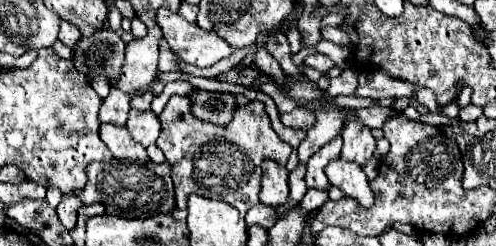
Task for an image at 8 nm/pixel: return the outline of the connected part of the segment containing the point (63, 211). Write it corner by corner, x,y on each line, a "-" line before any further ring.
64,196
62,202
58,204
56,208
56,214
58,214
58,220
68,228
72,230
74,224
76,224
76,214
78,214
78,208
82,206
82,200
78,196

